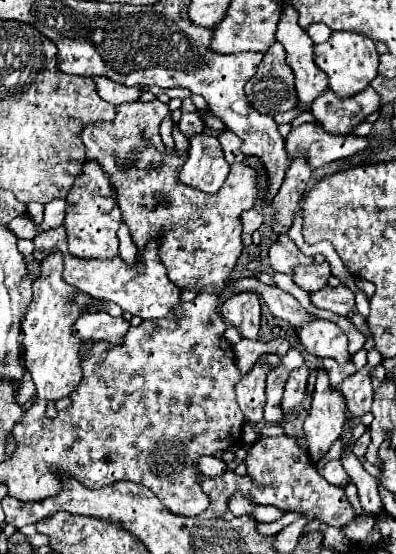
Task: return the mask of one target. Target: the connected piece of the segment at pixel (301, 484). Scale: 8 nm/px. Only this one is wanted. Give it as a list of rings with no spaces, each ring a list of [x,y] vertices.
[[[261,437],[247,447],[245,457],[247,475],[253,481],[249,495],[257,505],[273,505],[283,513],[297,511],[305,519],[317,519],[331,527],[347,525],[355,513],[349,505],[343,489],[329,485],[313,465],[309,465],[309,457],[305,457],[305,449],[301,449],[293,437]]]

